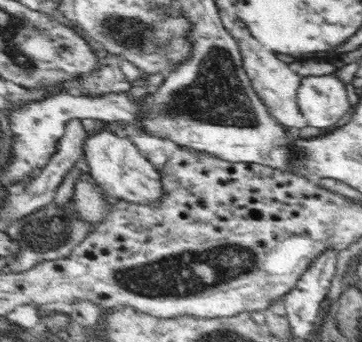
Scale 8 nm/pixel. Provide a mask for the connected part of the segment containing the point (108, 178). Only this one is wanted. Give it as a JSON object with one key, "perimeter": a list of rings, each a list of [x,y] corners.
{"perimeter":[[[99,127],[94,135],[85,140],[83,152],[95,183],[111,197],[141,205],[156,204],[156,201],[160,201],[162,180],[158,175],[158,167],[144,158],[128,138],[114,135],[108,129]]]}

